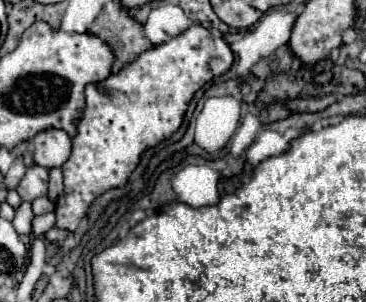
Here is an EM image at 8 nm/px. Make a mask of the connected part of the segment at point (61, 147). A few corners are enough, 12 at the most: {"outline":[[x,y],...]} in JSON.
{"outline":[[51,128],[33,136],[35,162],[61,166],[71,154],[67,132]]}

